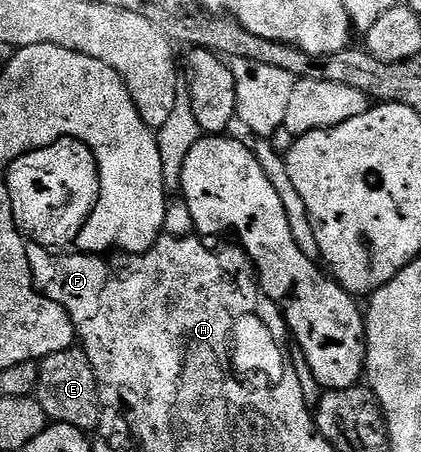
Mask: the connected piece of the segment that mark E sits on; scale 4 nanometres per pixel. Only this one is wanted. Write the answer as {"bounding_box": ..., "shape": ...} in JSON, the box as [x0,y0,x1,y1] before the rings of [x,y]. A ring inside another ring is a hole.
{"bounding_box":[36,348,102,432],"shape":[[[71,348],[41,359],[38,368],[38,389],[36,391],[36,397],[40,408],[44,408],[46,417],[51,423],[63,422],[83,432],[97,431],[100,420],[102,419],[102,401],[98,395],[96,372],[92,372],[92,364],[82,349]]]}

